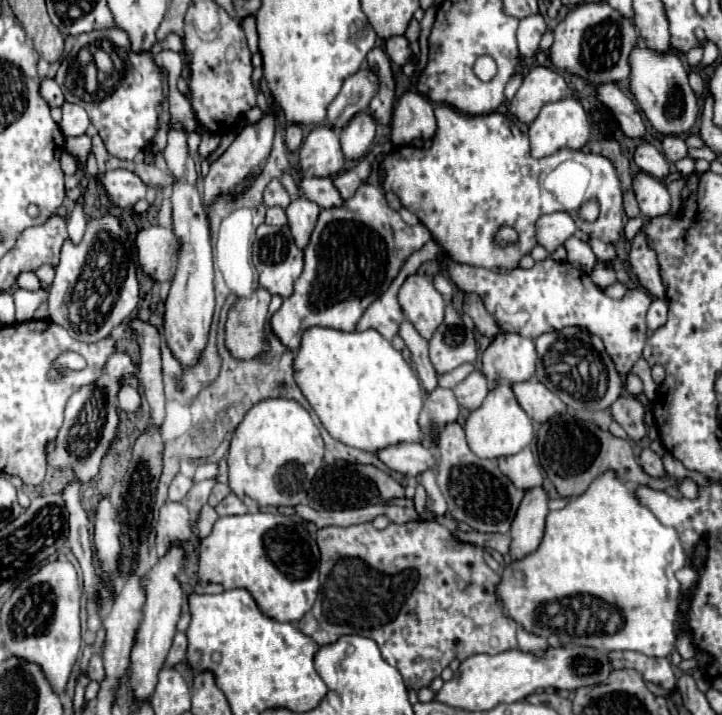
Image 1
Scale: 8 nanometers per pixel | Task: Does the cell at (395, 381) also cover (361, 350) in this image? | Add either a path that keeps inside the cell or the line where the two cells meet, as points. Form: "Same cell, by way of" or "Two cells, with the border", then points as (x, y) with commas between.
Same cell, by way of (383, 376)

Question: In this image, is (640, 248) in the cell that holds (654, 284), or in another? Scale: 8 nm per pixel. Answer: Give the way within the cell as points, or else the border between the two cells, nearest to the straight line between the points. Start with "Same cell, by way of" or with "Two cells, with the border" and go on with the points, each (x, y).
Same cell, by way of (653, 266)

